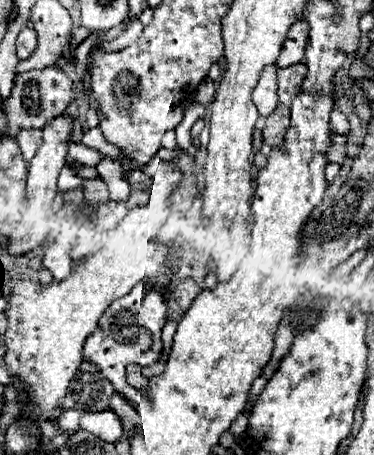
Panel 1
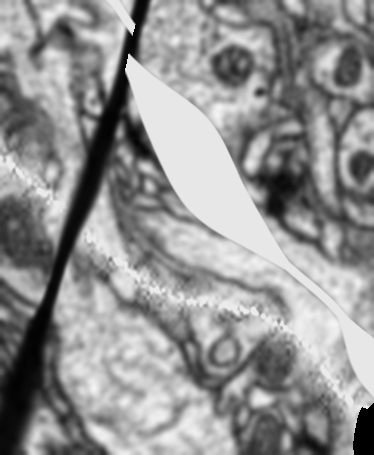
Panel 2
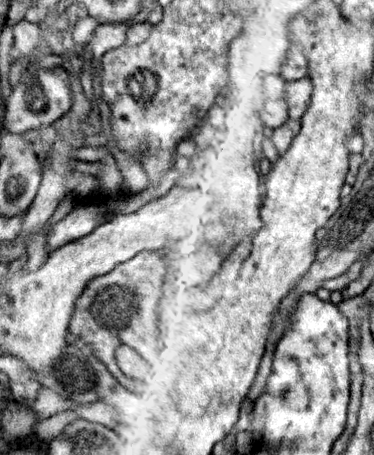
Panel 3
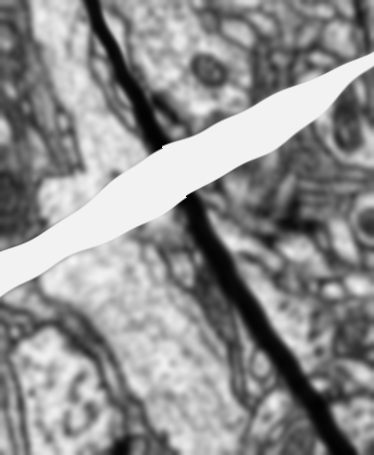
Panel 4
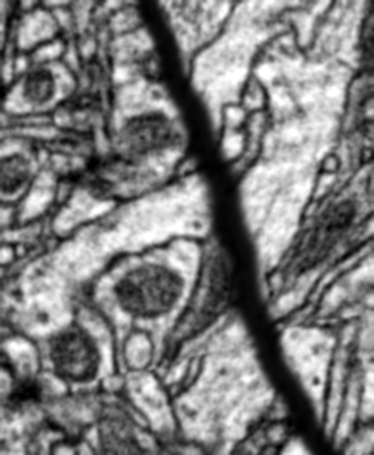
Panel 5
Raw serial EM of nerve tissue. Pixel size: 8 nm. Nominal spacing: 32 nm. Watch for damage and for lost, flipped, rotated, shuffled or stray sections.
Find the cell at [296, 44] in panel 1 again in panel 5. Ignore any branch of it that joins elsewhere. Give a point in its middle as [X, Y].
[255, 98]

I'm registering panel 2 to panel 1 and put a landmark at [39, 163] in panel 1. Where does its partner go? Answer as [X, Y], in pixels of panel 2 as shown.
[327, 131]

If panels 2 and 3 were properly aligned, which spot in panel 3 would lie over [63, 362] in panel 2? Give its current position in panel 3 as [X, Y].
[255, 348]

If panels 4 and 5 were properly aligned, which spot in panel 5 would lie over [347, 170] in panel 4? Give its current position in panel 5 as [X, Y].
[41, 115]

